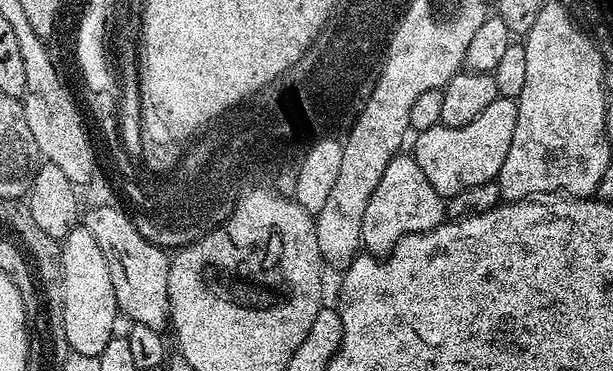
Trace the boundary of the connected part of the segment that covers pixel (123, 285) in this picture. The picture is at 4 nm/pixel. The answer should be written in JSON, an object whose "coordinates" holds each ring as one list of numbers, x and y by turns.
{"coordinates":[[100,204,88,213,83,213,82,227,94,234,98,250,110,266,110,282,114,282,116,307,128,306,127,315,131,321,142,326,150,326,155,332,163,333,170,322,162,322,168,315,168,262,169,253,152,244,136,229,133,217,120,208]]}

